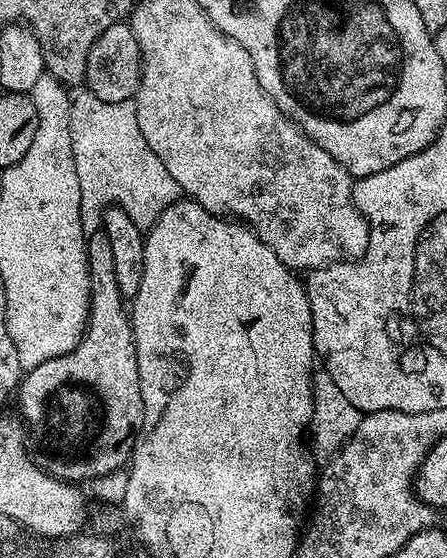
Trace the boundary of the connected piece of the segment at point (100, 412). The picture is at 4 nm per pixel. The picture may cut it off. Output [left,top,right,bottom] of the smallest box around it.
[17,230,145,482]

